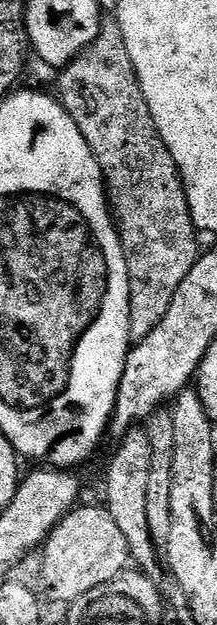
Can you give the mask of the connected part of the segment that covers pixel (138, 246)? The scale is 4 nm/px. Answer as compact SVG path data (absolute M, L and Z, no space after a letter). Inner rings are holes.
M116 21L106 22L92 45L73 59L62 70L61 75L63 77L59 81L59 93L57 92L59 101L83 133L104 177L106 198L117 227L121 248L124 250L124 259L127 261L131 309L129 333L134 340L140 341L151 333L151 329L155 329L155 325L159 325L159 321L163 321L167 309L171 309L171 297L175 297L175 289L183 285L183 277L191 273L199 258L196 243L199 237L190 215L185 187L170 150L155 129L150 107L143 97L138 75L127 53L126 41Z

